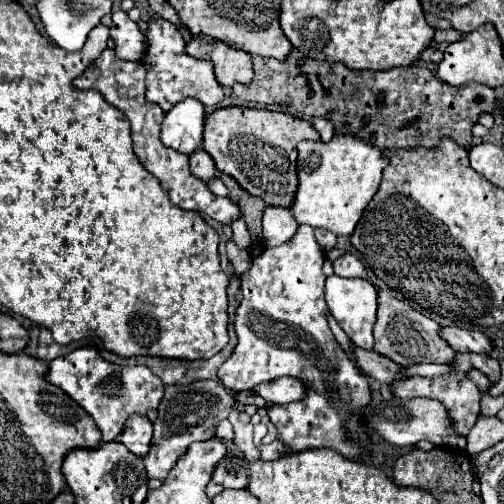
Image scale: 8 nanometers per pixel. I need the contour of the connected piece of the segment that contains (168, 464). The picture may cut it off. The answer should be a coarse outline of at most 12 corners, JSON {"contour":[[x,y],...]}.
{"contour":[[213,379],[165,387],[143,457],[163,481],[213,439],[237,393]]}

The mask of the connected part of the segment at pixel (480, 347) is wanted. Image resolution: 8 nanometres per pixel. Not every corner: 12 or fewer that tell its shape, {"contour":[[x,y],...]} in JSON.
{"contour":[[441,327],[441,337],[457,353],[491,353],[481,331]]}

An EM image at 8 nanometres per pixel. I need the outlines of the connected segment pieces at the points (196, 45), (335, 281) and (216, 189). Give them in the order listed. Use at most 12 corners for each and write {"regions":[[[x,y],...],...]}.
{"regions":[[[193,35],[187,53],[209,59],[225,87],[249,85],[251,55],[207,35]],[[331,275],[325,301],[357,347],[375,345],[377,289]],[[219,175],[205,181],[217,197],[227,195],[227,187]]]}

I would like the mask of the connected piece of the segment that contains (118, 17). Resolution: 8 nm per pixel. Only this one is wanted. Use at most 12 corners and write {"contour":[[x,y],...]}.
{"contour":[[125,11],[113,13],[111,37],[123,61],[145,57],[145,35]]}

